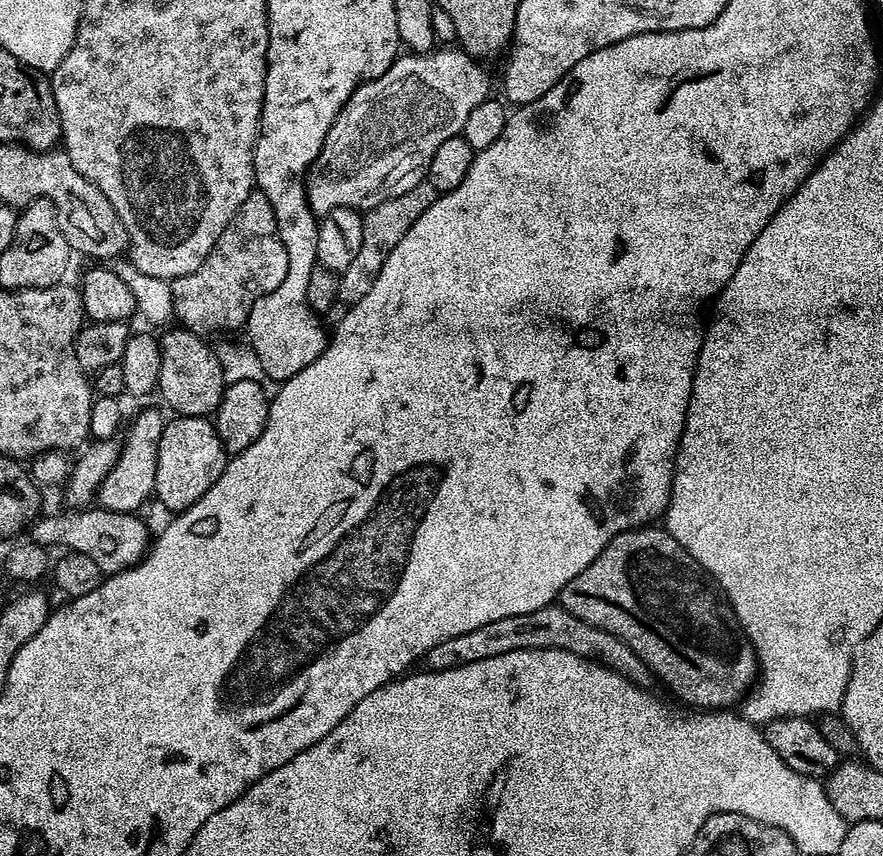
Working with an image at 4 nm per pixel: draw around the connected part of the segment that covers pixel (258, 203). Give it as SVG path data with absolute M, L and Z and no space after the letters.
M254 190L246 202L238 206L238 214L234 214L226 230L222 230L202 266L171 281L173 317L183 327L201 334L243 329L257 298L282 286L287 265L286 250L276 235L274 206L270 206L264 192Z

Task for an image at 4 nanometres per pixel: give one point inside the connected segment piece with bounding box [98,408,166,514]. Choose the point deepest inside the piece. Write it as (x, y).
(132, 480)

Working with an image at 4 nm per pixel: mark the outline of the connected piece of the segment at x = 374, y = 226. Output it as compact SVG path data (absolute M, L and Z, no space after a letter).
M427 182L415 184L410 186L410 190L406 190L406 194L398 194L398 198L386 198L386 202L363 213L362 246L358 246L358 254L351 260L350 266L339 273L338 300L341 305L344 303L344 306L351 306L366 298L372 279L376 277L378 270L382 270L390 250L394 250L394 246L398 246L402 238L406 238L406 230L410 230L410 226L414 226L414 222L418 222L418 218L422 218L422 214L426 214L430 206L434 206L437 195L434 186Z

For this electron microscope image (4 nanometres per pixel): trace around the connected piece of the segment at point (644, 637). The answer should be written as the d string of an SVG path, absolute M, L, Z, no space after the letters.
M663 527L629 528L618 534L578 578L566 582L558 603L574 618L582 618L582 622L598 626L598 630L606 630L606 634L614 634L614 638L626 642L653 677L661 680L678 699L693 704L696 707L693 709L731 709L743 701L758 679L756 651L748 643L732 605L701 564L674 542Z

